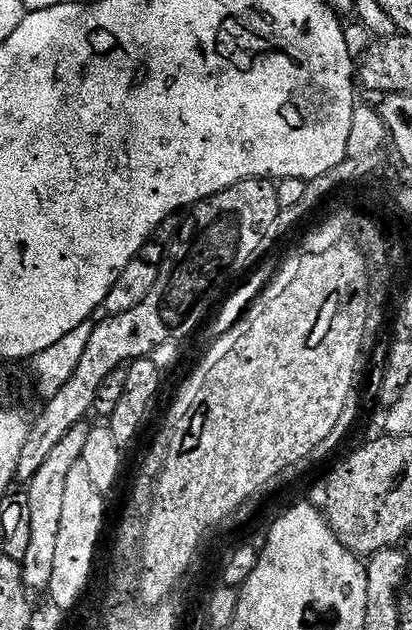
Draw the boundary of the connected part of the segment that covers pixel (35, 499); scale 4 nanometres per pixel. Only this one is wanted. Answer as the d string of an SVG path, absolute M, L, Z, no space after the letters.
M86 423L73 426L69 434L57 444L57 450L49 454L45 460L45 466L32 478L31 483L26 485L25 499L29 506L29 526L33 534L29 538L29 551L21 562L23 568L23 580L32 593L46 593L51 587L53 578L53 561L57 555L57 534L61 534L61 513L65 503L65 484L73 466L77 466L83 458L83 451L87 442L89 431Z

